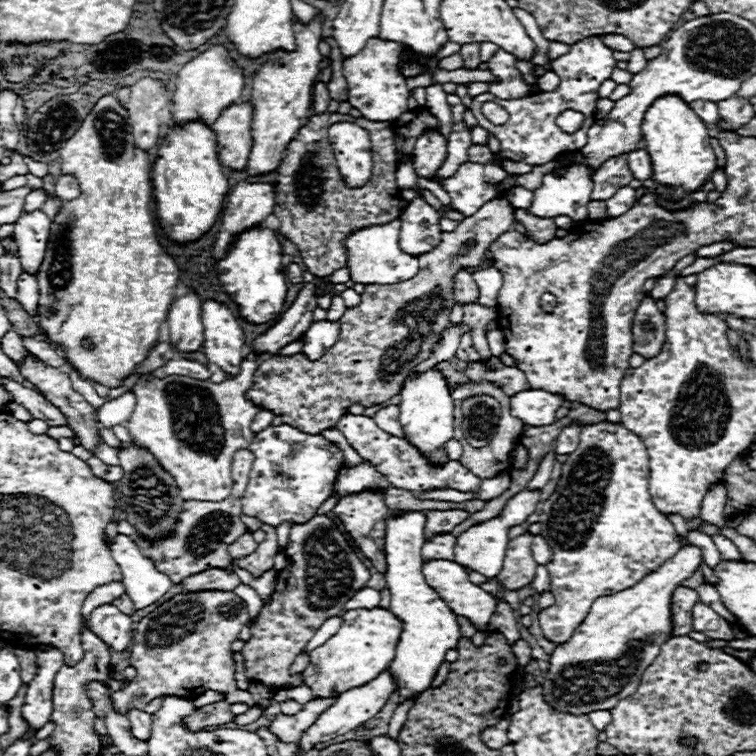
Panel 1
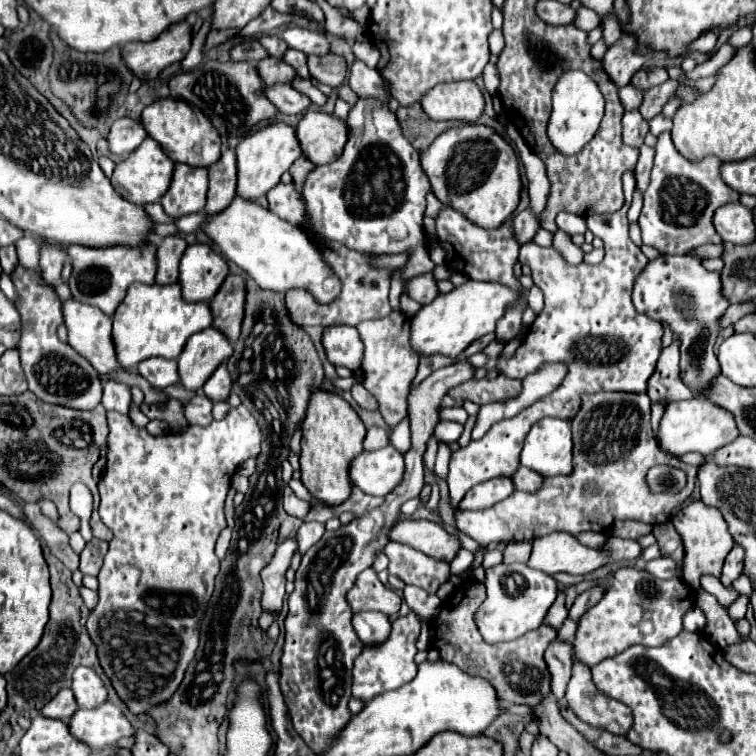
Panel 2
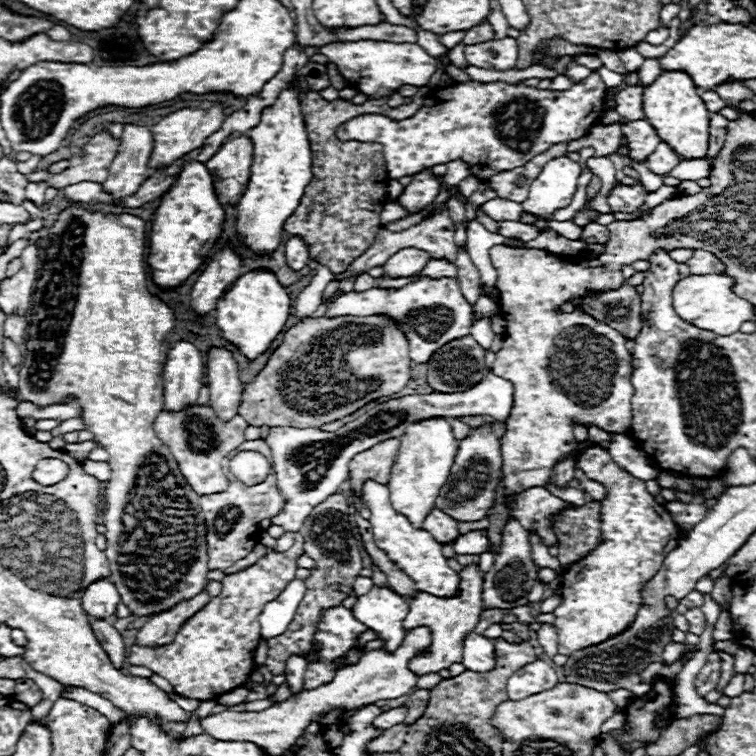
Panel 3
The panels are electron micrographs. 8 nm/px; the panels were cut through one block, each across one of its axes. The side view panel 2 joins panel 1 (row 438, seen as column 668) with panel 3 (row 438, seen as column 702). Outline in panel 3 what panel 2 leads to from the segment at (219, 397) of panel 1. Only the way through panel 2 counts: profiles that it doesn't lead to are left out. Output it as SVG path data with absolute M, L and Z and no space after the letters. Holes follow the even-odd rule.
M190 406L176 414L160 412L154 422L158 438L164 446L168 446L182 470L182 476L200 496L218 494L228 488L228 478L224 476L220 462L244 442L246 426L248 424L242 416L234 416L230 422L220 422L210 406Z

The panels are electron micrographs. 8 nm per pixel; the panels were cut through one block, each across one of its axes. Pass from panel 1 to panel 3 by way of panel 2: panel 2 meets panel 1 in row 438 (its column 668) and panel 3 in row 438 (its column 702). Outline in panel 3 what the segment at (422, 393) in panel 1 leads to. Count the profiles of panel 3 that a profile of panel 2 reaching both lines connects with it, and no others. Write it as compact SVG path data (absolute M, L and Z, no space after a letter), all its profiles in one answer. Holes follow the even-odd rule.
M432 418L410 424L406 428L406 434L400 436L400 448L394 460L394 470L390 472L390 482L386 486L390 490L390 504L398 512L402 512L412 526L422 528L426 514L430 514L430 510L436 506L438 492L450 476L456 450L458 440L454 438L450 422L446 418Z

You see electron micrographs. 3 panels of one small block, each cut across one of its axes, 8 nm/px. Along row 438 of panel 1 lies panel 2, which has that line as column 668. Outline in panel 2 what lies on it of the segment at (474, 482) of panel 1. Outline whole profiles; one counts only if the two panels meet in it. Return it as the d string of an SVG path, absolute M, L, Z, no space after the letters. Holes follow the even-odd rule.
M676 340L662 350L656 372L648 380L648 396L654 404L670 404L676 400L690 400L692 390L680 378L678 366L680 352L676 350Z

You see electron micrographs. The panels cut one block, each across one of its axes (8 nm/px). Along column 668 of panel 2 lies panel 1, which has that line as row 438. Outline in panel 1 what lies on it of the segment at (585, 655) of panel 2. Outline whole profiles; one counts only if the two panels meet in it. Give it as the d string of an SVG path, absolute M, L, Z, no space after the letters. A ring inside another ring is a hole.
M600 422L582 428L578 450L568 456L554 494L542 502L542 512L538 514L538 522L542 524L540 536L554 552L552 562L546 568L554 576L550 590L556 598L550 608L540 612L540 626L548 640L556 644L570 640L574 630L588 616L596 598L610 596L634 586L644 574L648 574L648 570L656 570L682 548L672 522L654 508L648 492L648 478L650 468L646 446L634 432L626 430L622 424L612 422Z

